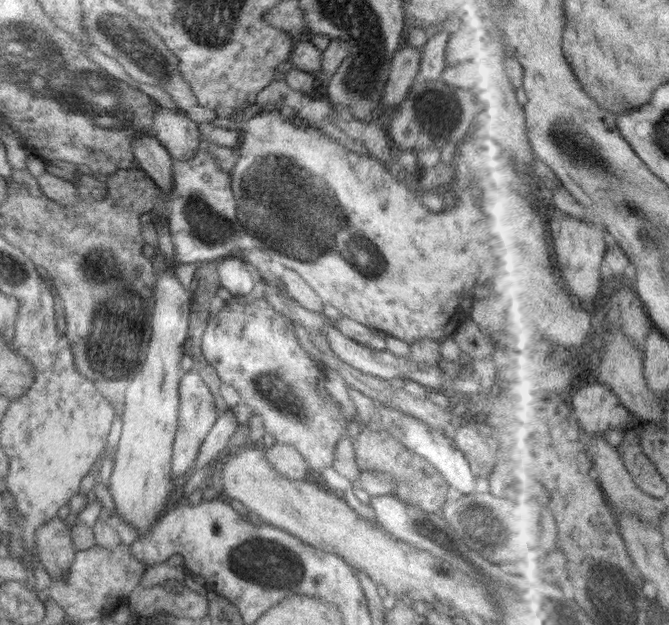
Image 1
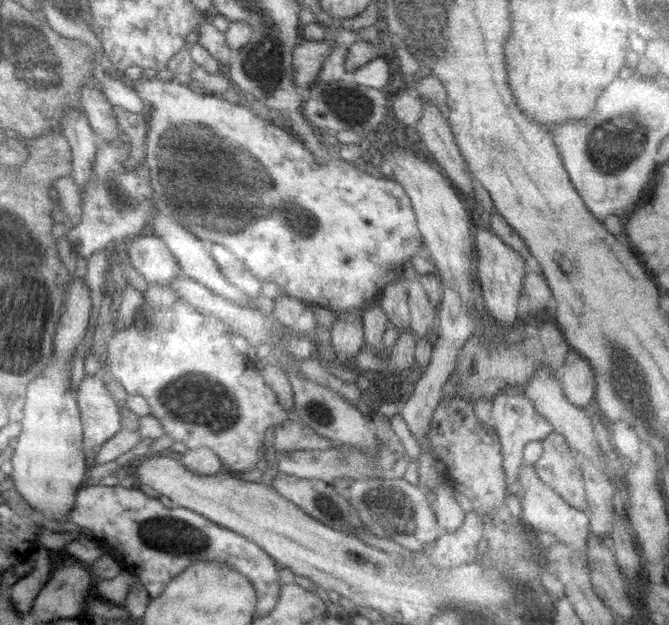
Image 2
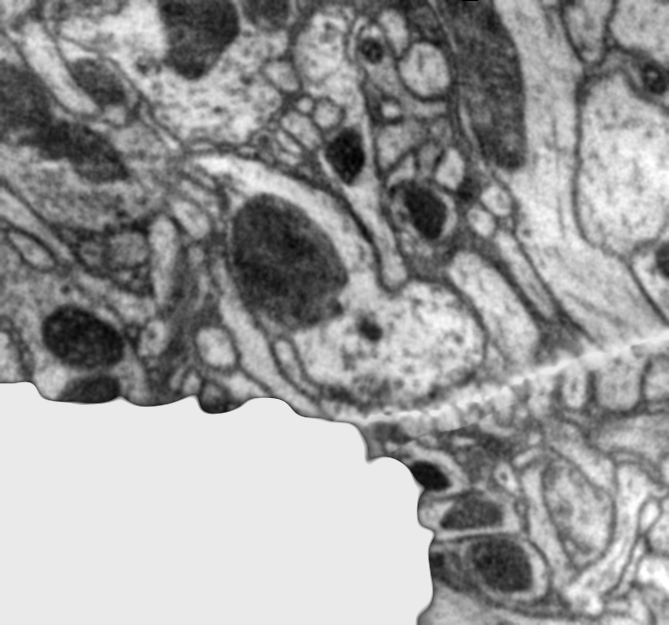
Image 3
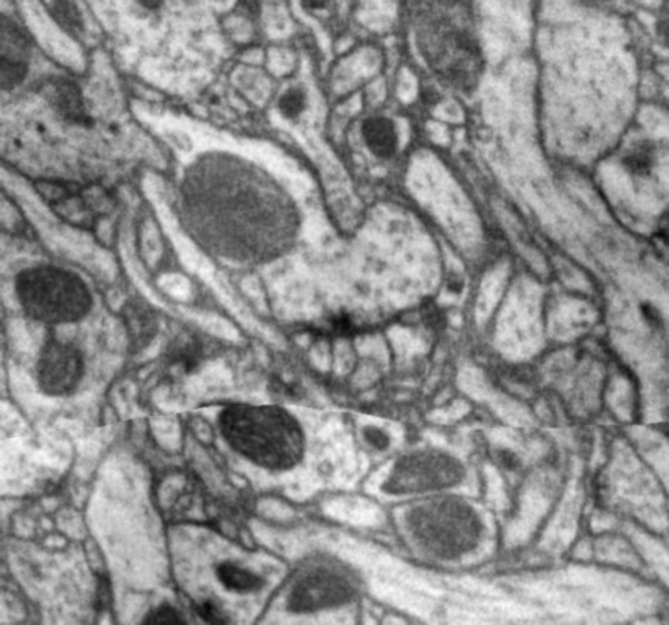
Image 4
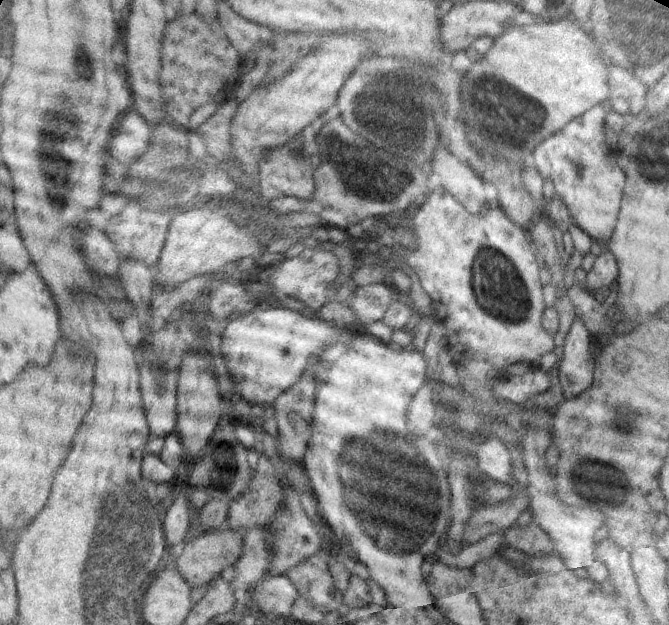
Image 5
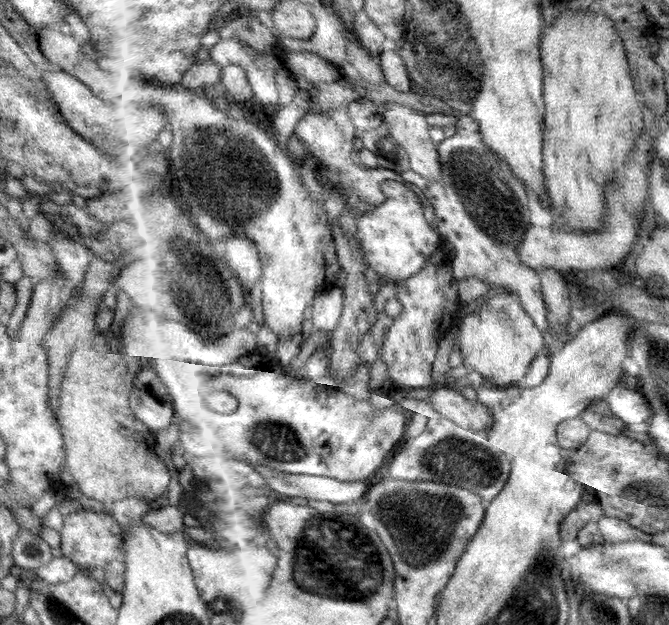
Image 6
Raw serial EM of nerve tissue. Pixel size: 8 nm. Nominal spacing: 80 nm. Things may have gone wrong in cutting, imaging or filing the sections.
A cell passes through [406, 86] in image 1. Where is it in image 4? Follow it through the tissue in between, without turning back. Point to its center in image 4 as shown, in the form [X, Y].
[351, 72]

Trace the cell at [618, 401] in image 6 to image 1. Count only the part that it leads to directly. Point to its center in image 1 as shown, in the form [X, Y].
[662, 367]

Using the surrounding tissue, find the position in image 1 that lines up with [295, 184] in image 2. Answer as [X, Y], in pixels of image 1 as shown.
[364, 223]

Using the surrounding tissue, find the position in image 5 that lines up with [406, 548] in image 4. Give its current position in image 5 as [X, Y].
[423, 104]

